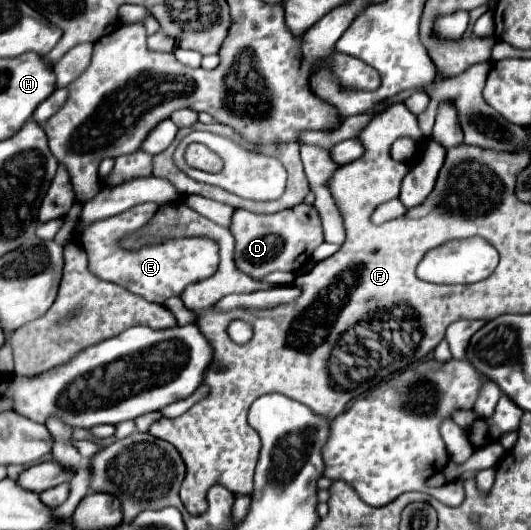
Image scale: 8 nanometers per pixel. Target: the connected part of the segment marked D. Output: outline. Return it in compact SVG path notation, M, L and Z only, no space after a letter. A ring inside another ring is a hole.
M306 203L272 215L236 209L232 217L232 235L236 239L236 265L252 279L262 279L272 271L300 271L312 259L312 251L324 243L320 215Z

